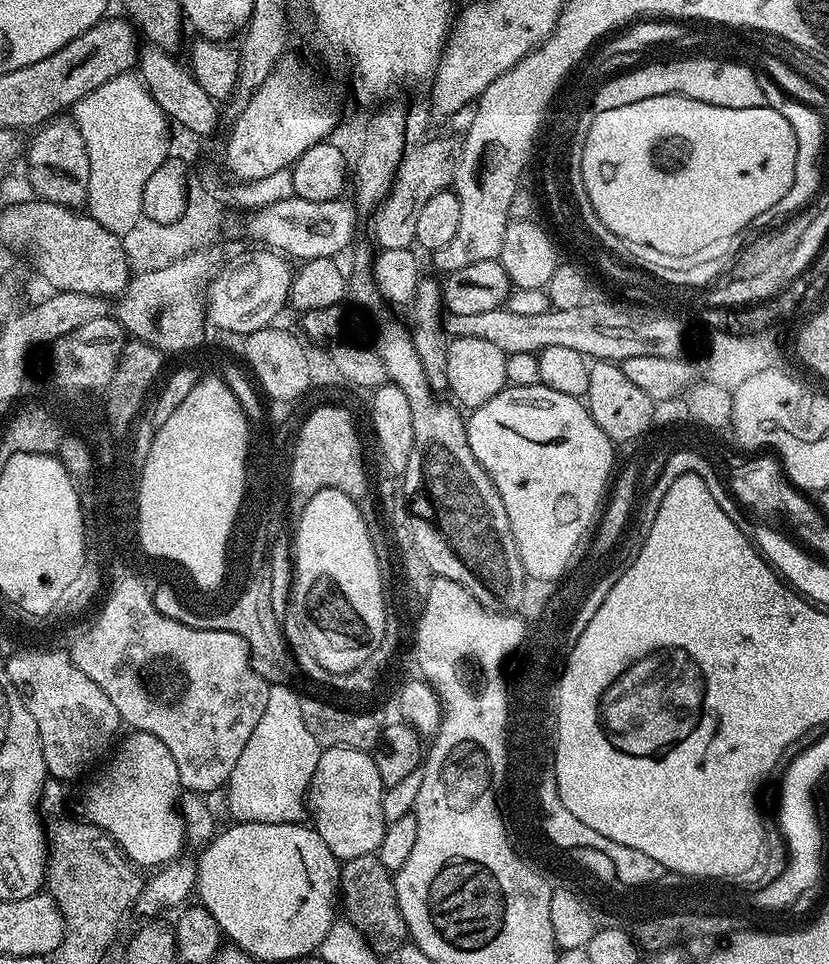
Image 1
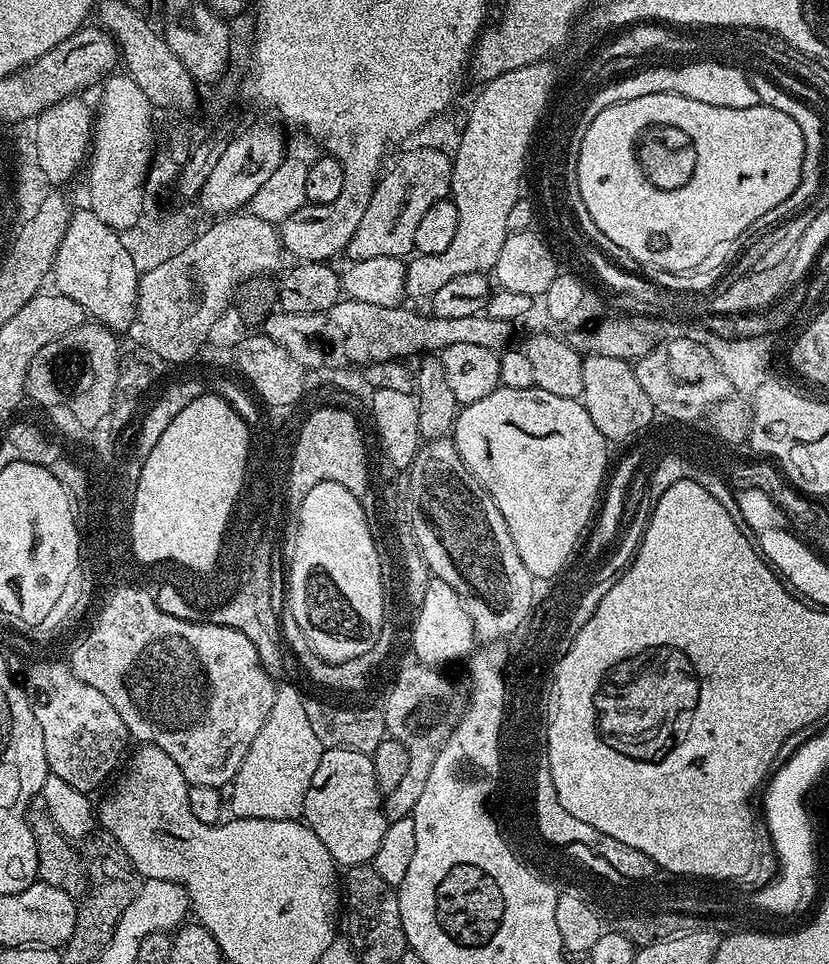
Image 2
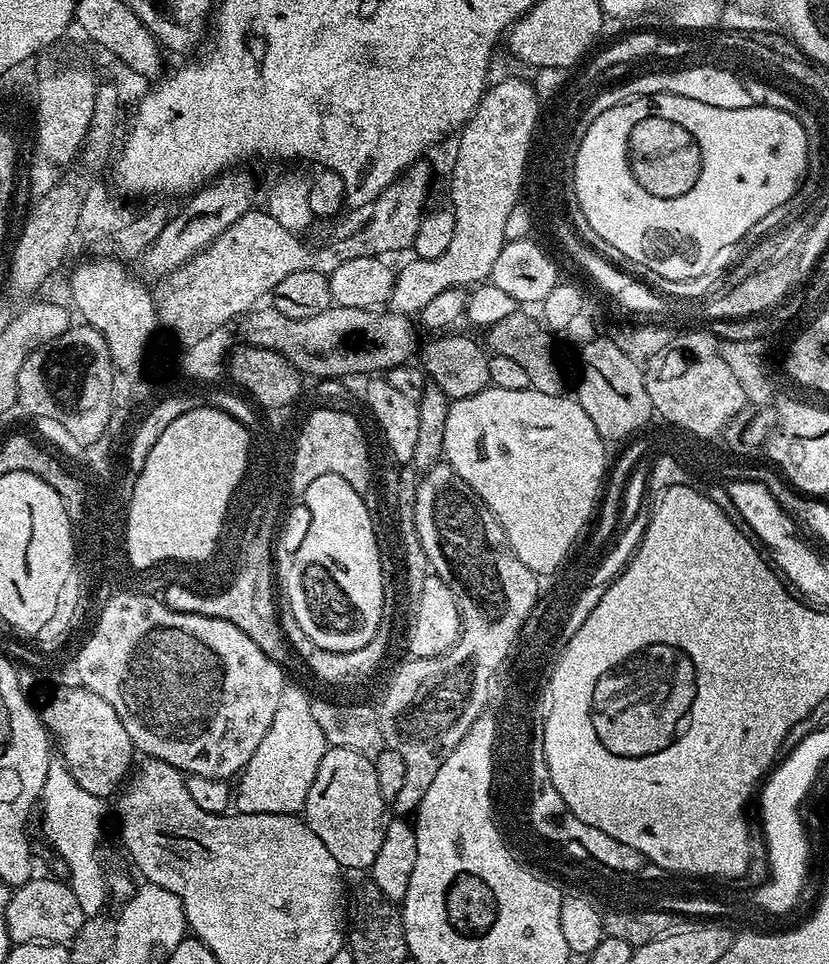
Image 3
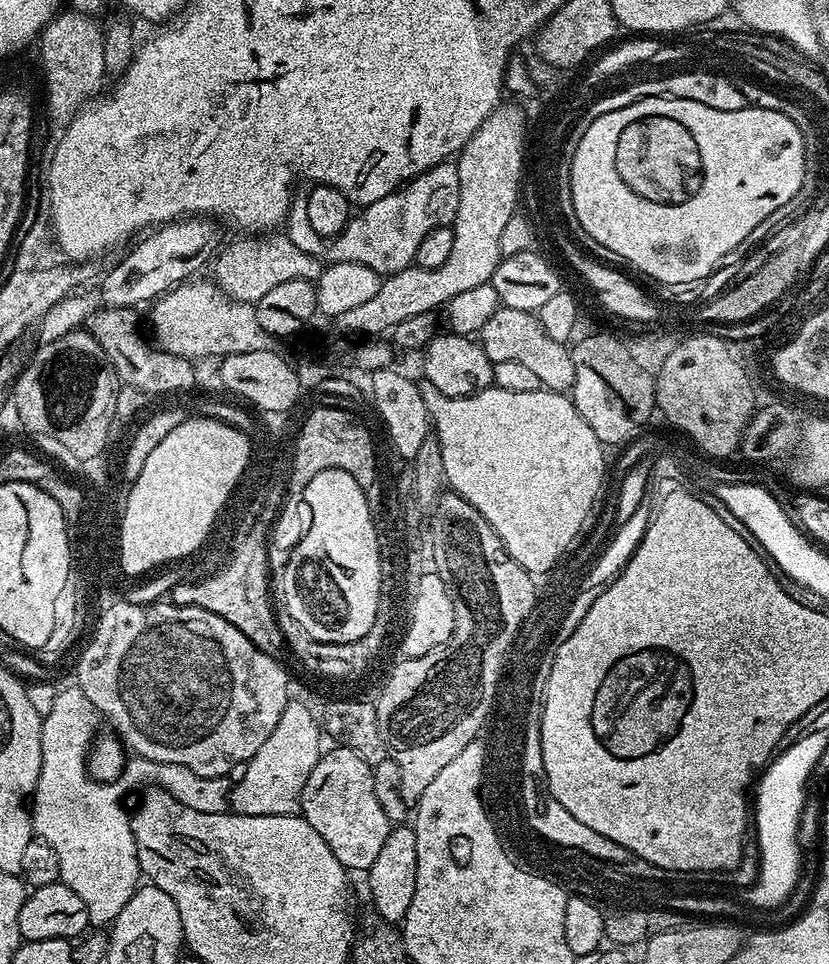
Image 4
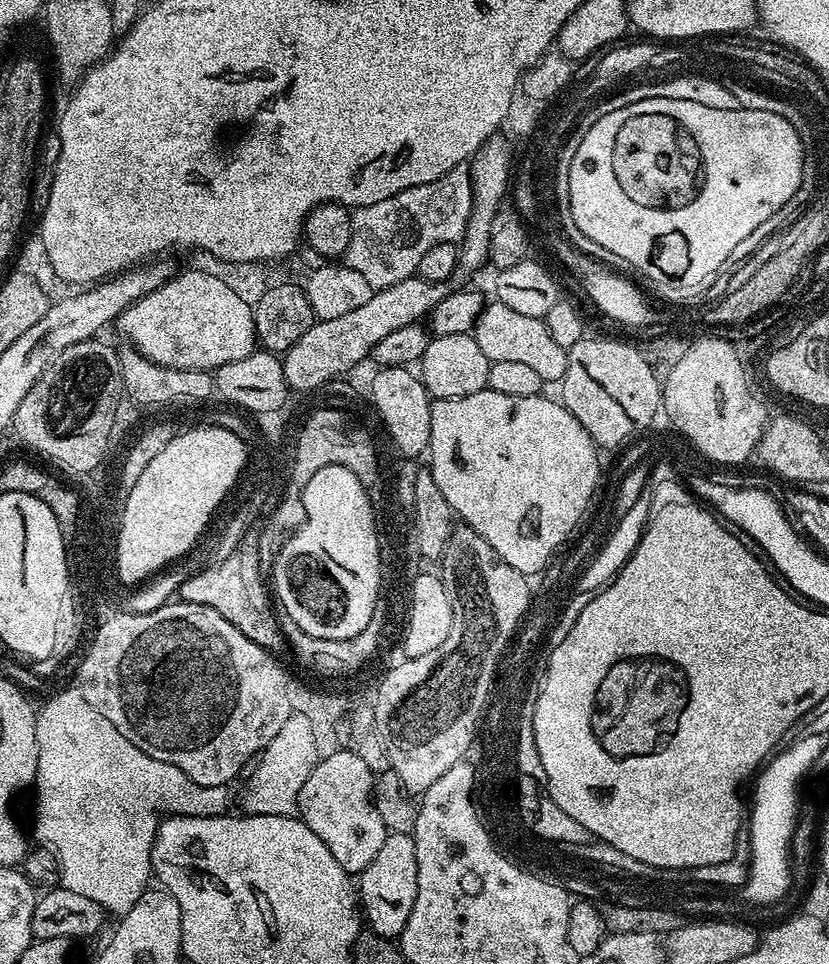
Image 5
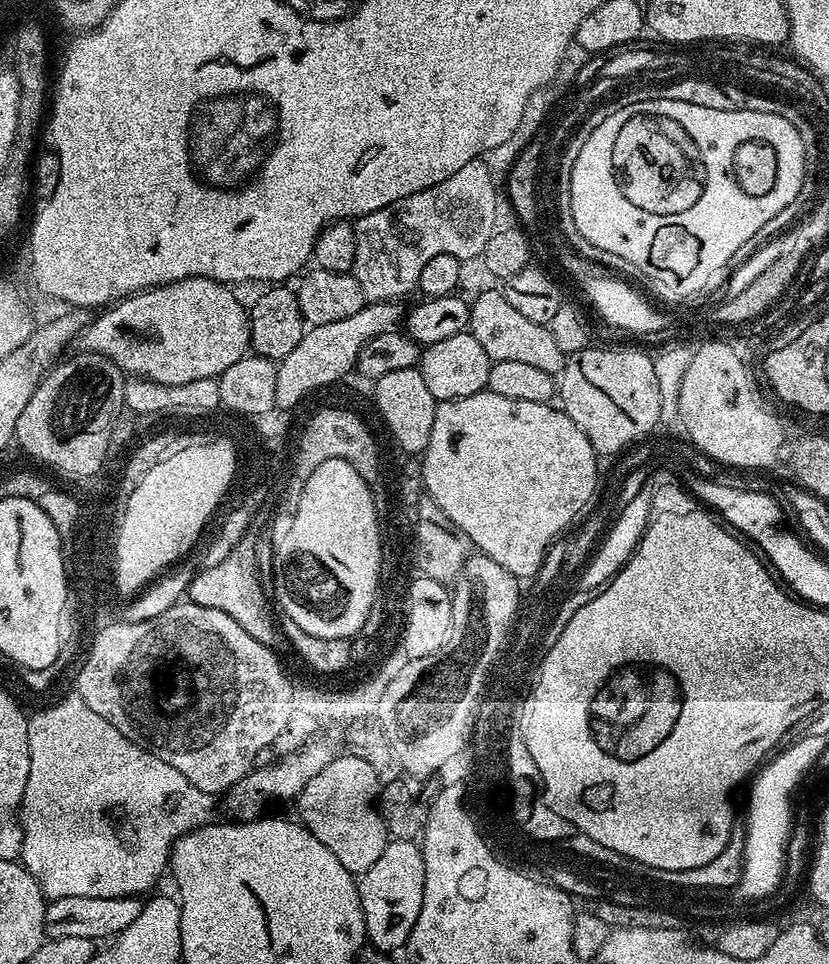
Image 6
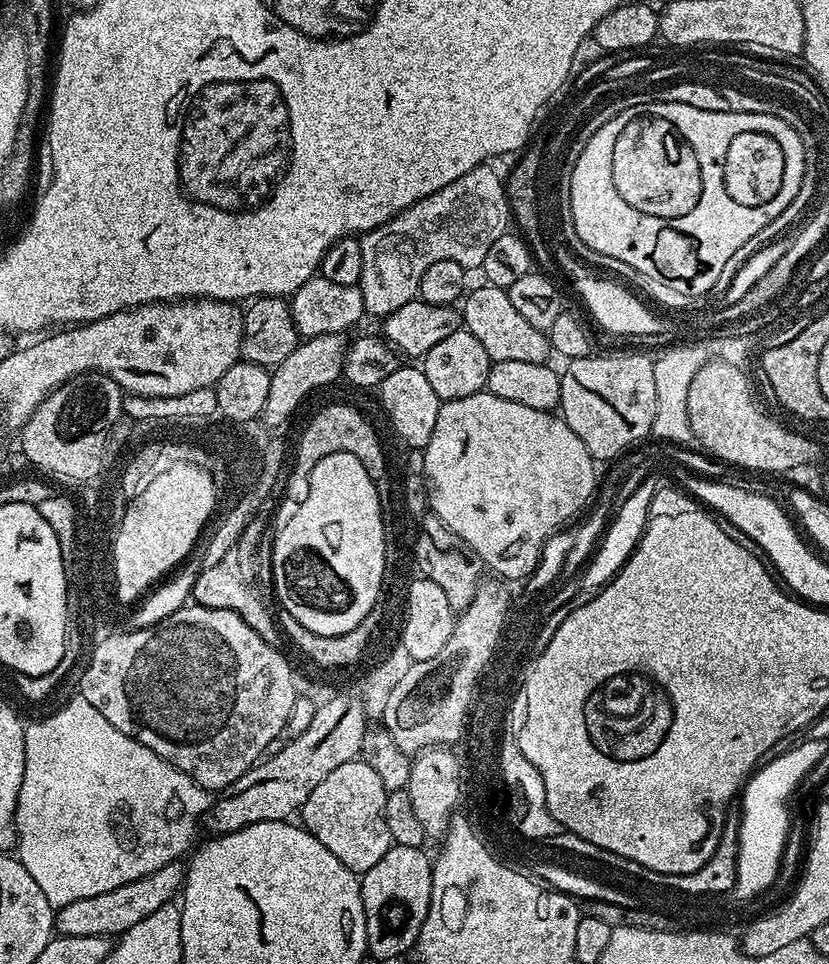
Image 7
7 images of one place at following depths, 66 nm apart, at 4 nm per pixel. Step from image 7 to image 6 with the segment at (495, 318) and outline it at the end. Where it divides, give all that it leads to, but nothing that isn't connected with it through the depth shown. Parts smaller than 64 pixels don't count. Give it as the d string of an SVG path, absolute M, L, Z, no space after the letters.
M503 291L480 292L476 301L471 301L468 328L472 336L478 338L482 350L494 362L526 362L538 370L546 370L559 374L564 370L566 353L558 350L554 342L554 334L550 334L547 324L530 322L520 311L514 310L510 302L504 297Z

